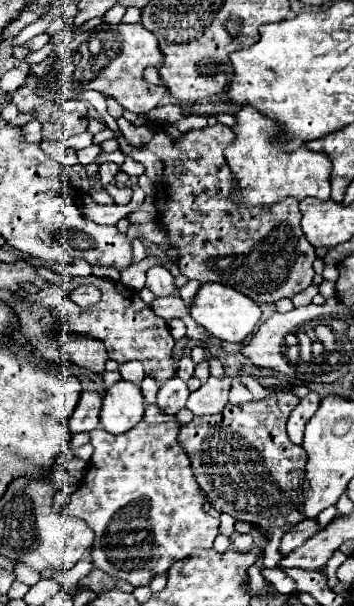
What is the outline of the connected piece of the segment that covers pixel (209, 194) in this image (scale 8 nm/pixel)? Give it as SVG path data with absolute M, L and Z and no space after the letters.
M213 125L197 131L185 133L181 139L173 139L167 135L163 127L149 141L147 149L153 151L163 161L163 177L155 183L155 205L157 217L167 233L167 241L179 253L179 271L187 279L197 279L199 283L223 283L229 285L255 303L275 303L283 297L295 297L299 291L307 289L315 277L313 261L315 249L305 241L301 233L301 213L299 203L289 197L289 201L281 201L275 207L245 207L237 209L237 205L229 205L229 167L225 165L225 145L233 141L233 131L227 125Z

